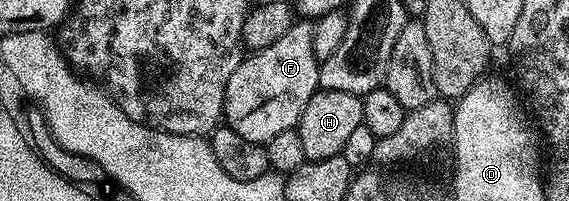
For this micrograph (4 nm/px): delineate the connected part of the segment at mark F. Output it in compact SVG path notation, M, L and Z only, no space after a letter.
M307 21L292 22L289 33L260 51L240 58L223 94L223 119L245 141L266 145L277 133L296 130L309 97L320 90L319 65L313 53L313 26Z

